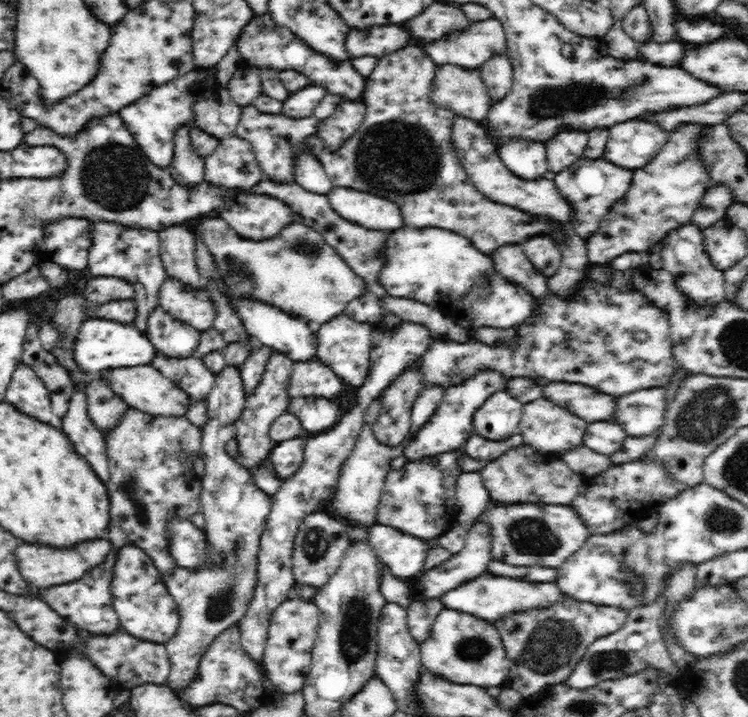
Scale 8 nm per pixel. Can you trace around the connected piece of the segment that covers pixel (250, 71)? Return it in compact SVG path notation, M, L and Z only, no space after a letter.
M241 64L233 71L228 82L228 93L236 104L242 106L252 105L254 98L263 94L262 81L256 66Z

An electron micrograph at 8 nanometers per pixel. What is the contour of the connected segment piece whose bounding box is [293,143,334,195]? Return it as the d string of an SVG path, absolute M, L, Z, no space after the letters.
M302 144L302 148L296 154L293 164L293 173L296 184L299 184L308 192L326 195L332 190L333 184L326 174L322 163L316 156L309 154L307 146Z

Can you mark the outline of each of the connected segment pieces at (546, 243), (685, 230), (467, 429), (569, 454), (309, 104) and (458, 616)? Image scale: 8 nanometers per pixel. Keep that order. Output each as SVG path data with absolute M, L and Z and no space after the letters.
M550 238L526 240L524 252L532 260L532 264L536 264L536 268L540 268L548 278L556 274L560 266L560 256L563 254Z
M690 222L670 231L664 238L664 248L658 250L663 267L672 273L678 289L686 296L693 306L714 306L720 302L727 301L725 294L725 278L723 271L715 268L709 256L705 254L703 230L696 224Z
M486 369L476 372L474 376L467 377L461 384L453 384L448 387L440 406L436 409L431 420L406 441L401 454L408 461L417 461L424 457L433 459L436 455L456 450L459 447L462 448L465 440L475 435L472 414L484 404L485 400L488 400L489 396L492 396L492 393L498 389L505 389L506 384L507 380L501 378L498 371Z
M584 444L578 446L578 448L564 450L562 456L557 456L557 458L562 458L574 472L581 473L589 478L595 478L612 465L610 457L596 453Z
M316 84L306 85L304 89L292 93L282 103L281 113L288 118L312 116L316 105L326 96L327 88Z
M442 606L437 613L430 636L420 643L420 650L422 666L429 674L456 684L472 684L485 689L504 686L511 665L499 629L491 621L447 606Z

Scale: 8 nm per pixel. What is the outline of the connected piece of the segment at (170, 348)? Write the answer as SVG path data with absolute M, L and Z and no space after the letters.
M156 304L146 318L146 335L160 355L195 357L201 332L166 313Z

